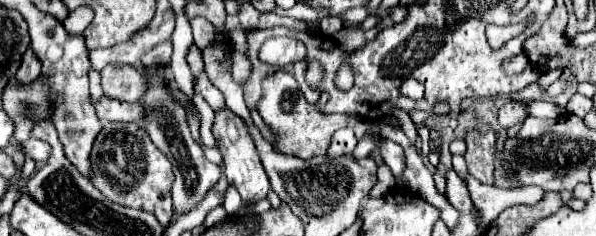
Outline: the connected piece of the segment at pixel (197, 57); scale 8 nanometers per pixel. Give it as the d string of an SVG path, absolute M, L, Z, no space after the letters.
M192 44L189 47L186 60L193 74L193 83L195 83L197 76L204 70L202 51L195 44Z

